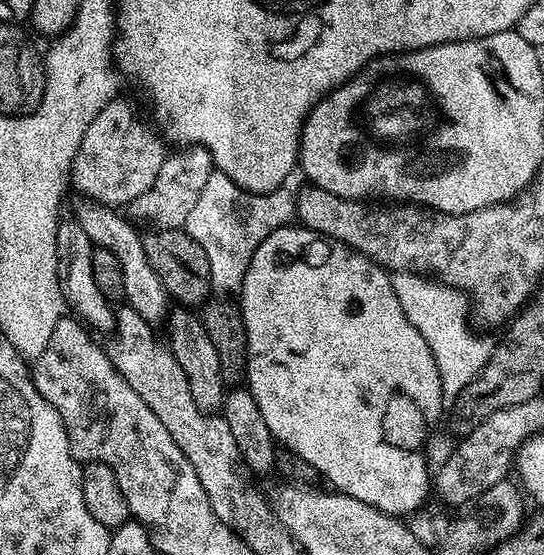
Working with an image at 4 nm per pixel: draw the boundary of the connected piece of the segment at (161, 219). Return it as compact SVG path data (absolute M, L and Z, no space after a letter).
M183 146L175 151L175 154L174 151L167 153L164 164L160 164L160 173L157 174L152 188L148 188L144 196L130 203L128 214L131 219L139 223L150 222L146 224L159 230L176 230L185 227L188 215L192 213L204 183L207 182L208 176L214 174L216 167L212 156L202 146Z

